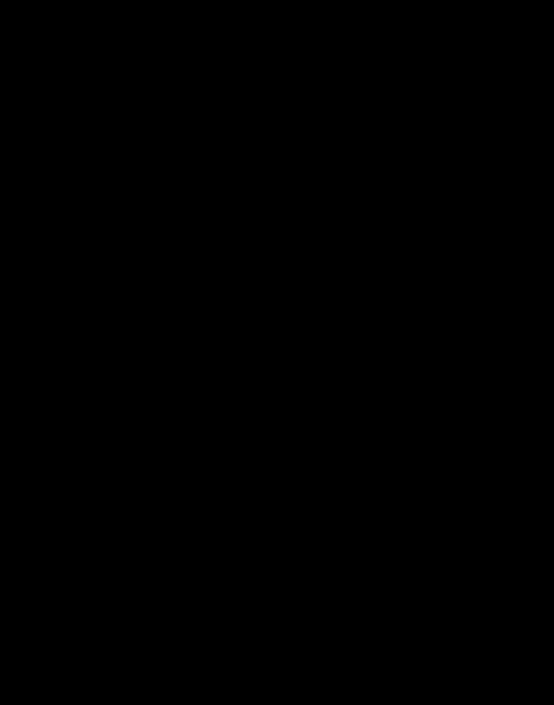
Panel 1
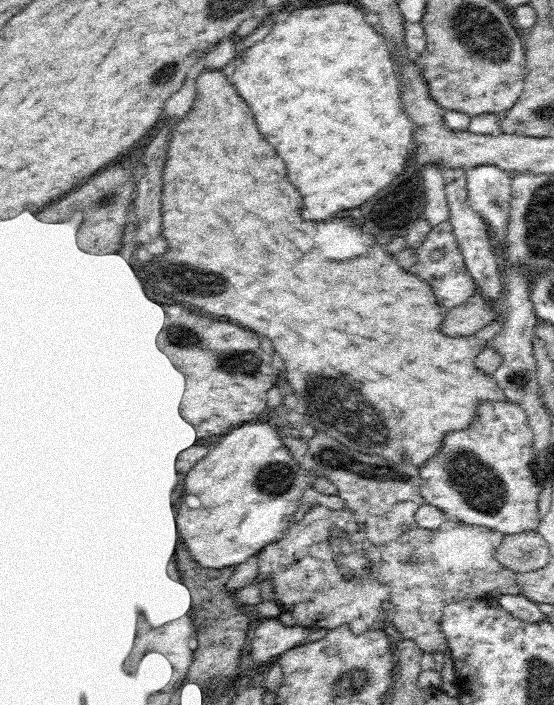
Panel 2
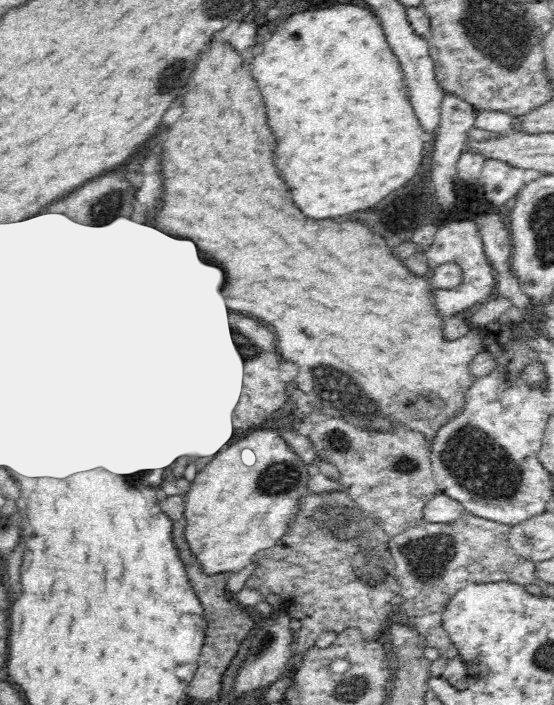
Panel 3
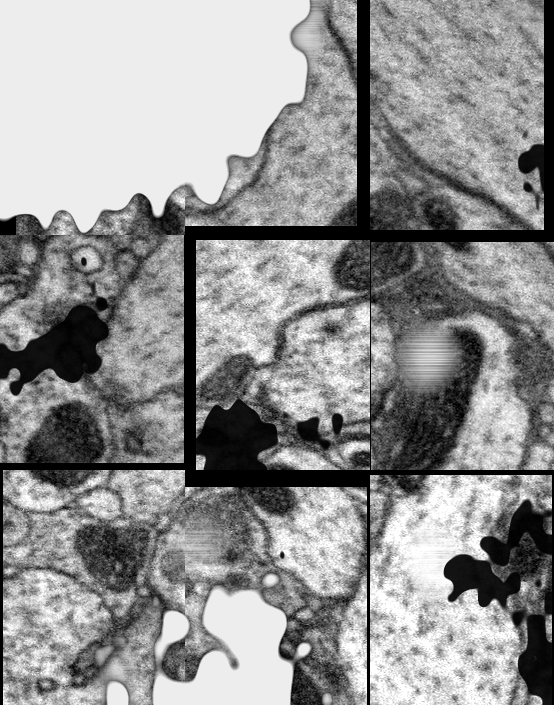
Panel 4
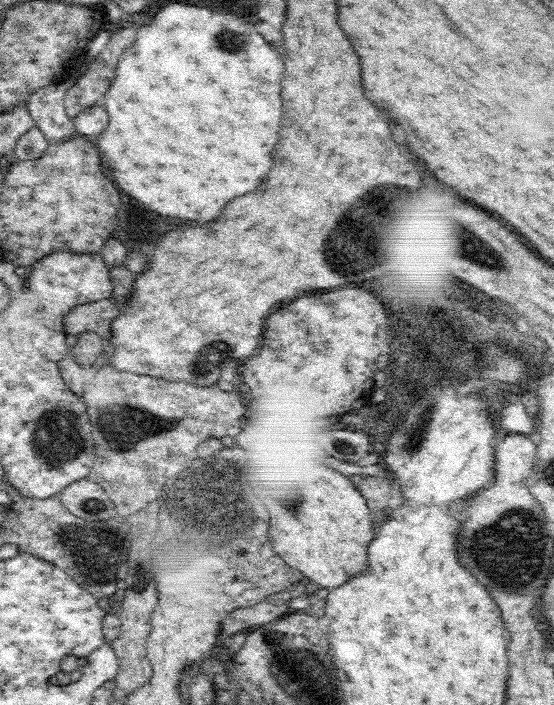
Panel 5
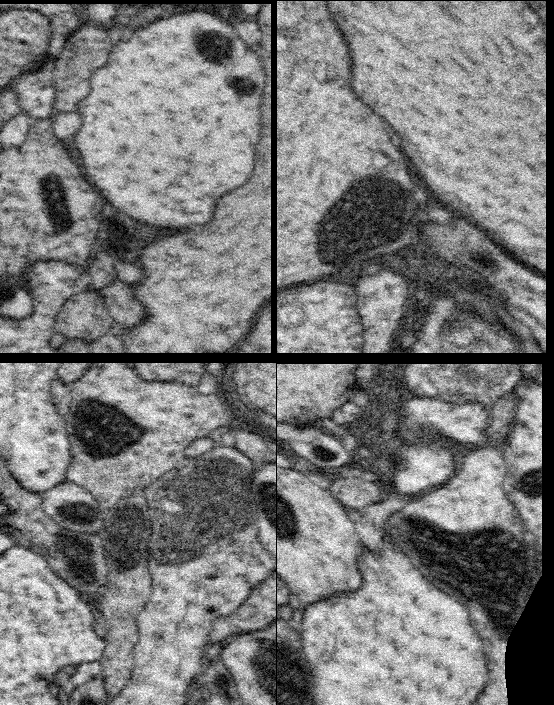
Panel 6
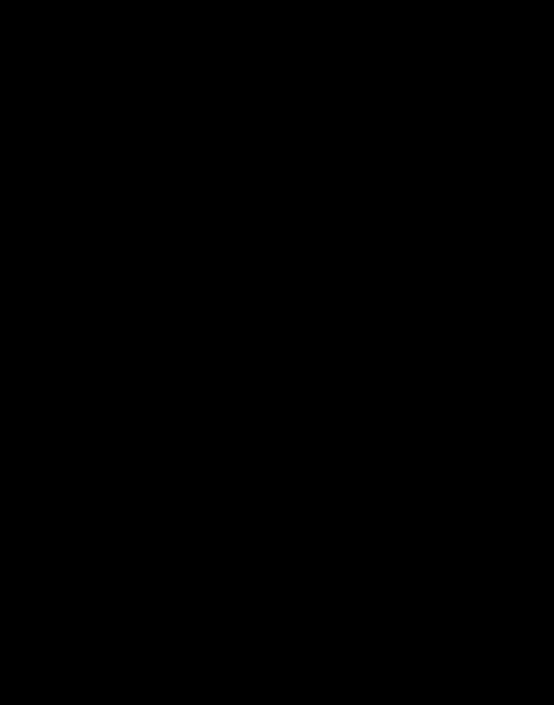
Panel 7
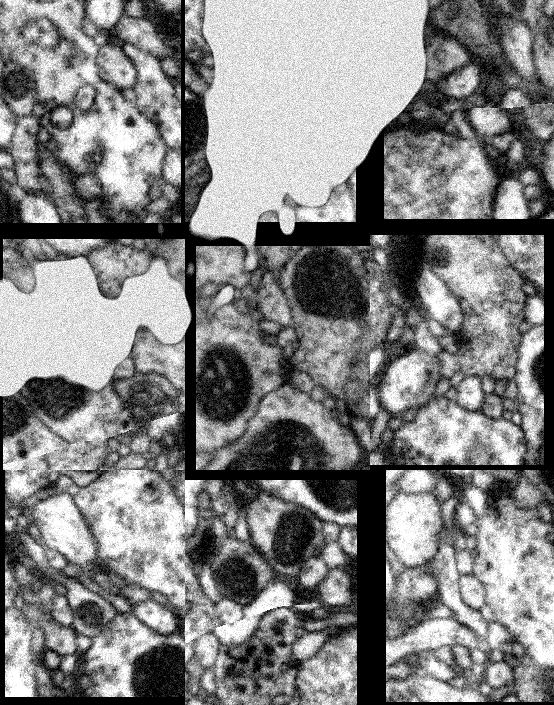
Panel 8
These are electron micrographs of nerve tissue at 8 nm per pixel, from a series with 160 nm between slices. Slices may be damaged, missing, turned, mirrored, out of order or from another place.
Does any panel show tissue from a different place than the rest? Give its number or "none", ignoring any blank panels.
8

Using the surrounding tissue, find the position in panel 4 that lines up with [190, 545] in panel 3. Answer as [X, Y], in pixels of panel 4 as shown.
[360, 562]

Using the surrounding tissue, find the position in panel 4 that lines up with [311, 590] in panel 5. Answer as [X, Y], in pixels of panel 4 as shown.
[308, 607]

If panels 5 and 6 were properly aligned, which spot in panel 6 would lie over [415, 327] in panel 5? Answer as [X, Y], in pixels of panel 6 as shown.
[407, 327]

